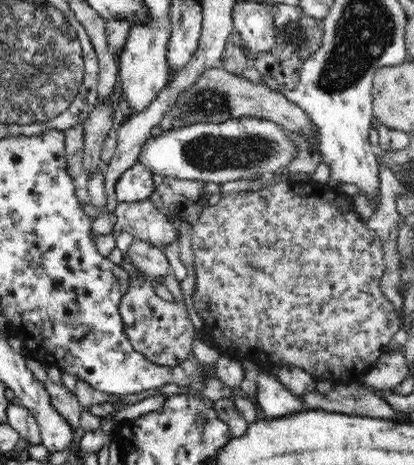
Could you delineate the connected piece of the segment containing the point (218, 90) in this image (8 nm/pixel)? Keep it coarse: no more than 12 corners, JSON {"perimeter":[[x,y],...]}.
{"perimeter":[[222,66],[163,117],[163,132],[231,118],[310,135],[294,101]]}

